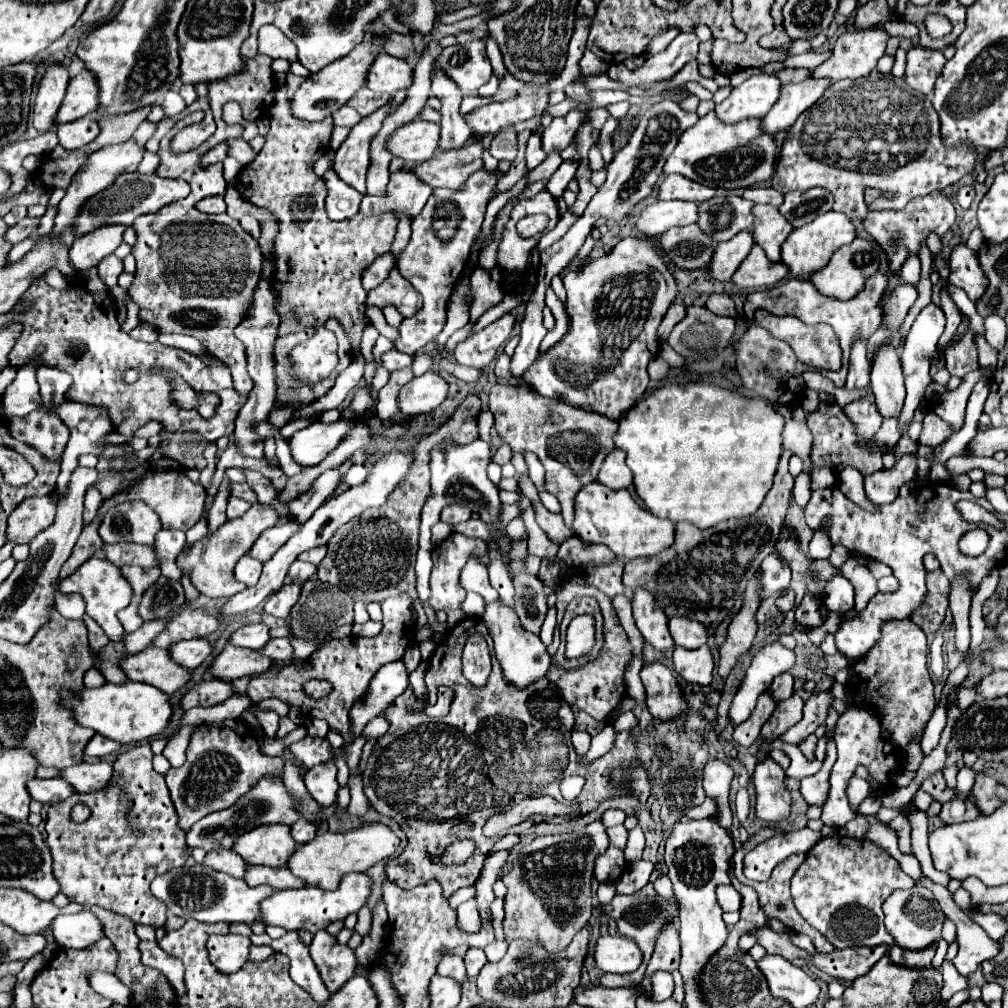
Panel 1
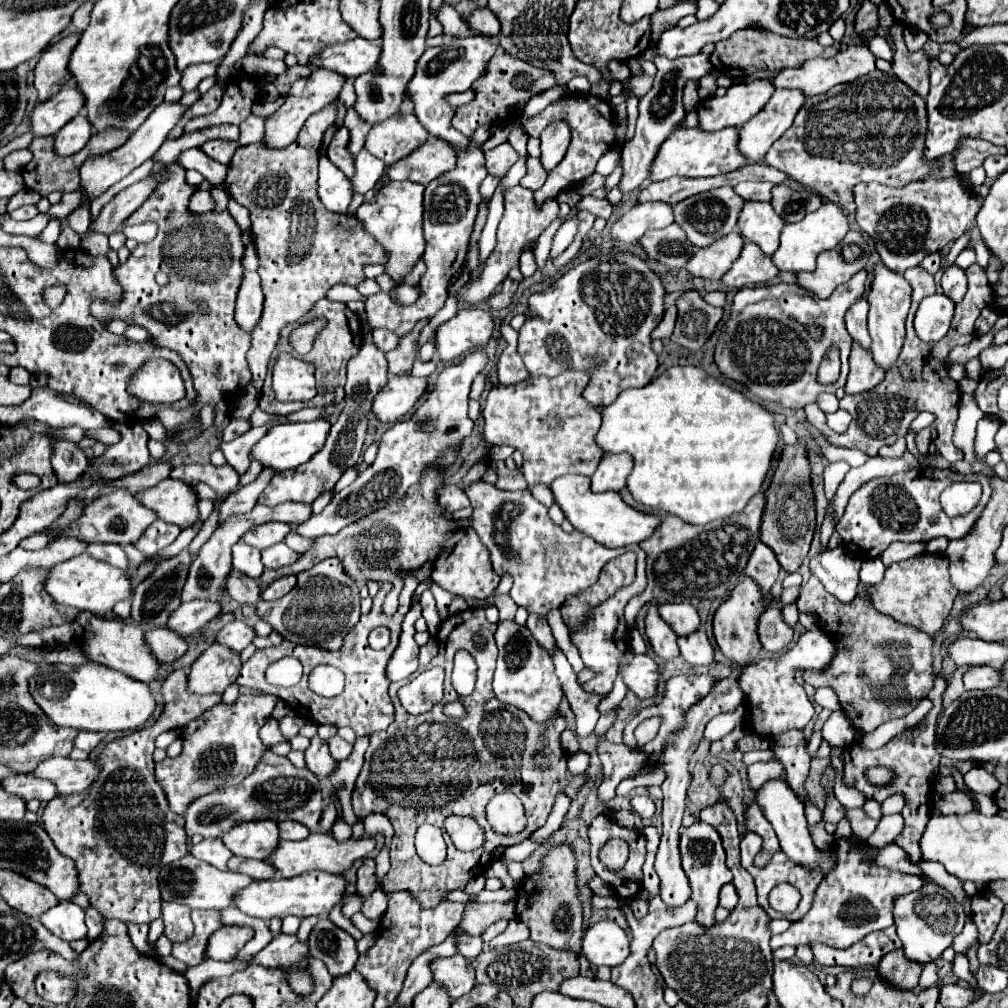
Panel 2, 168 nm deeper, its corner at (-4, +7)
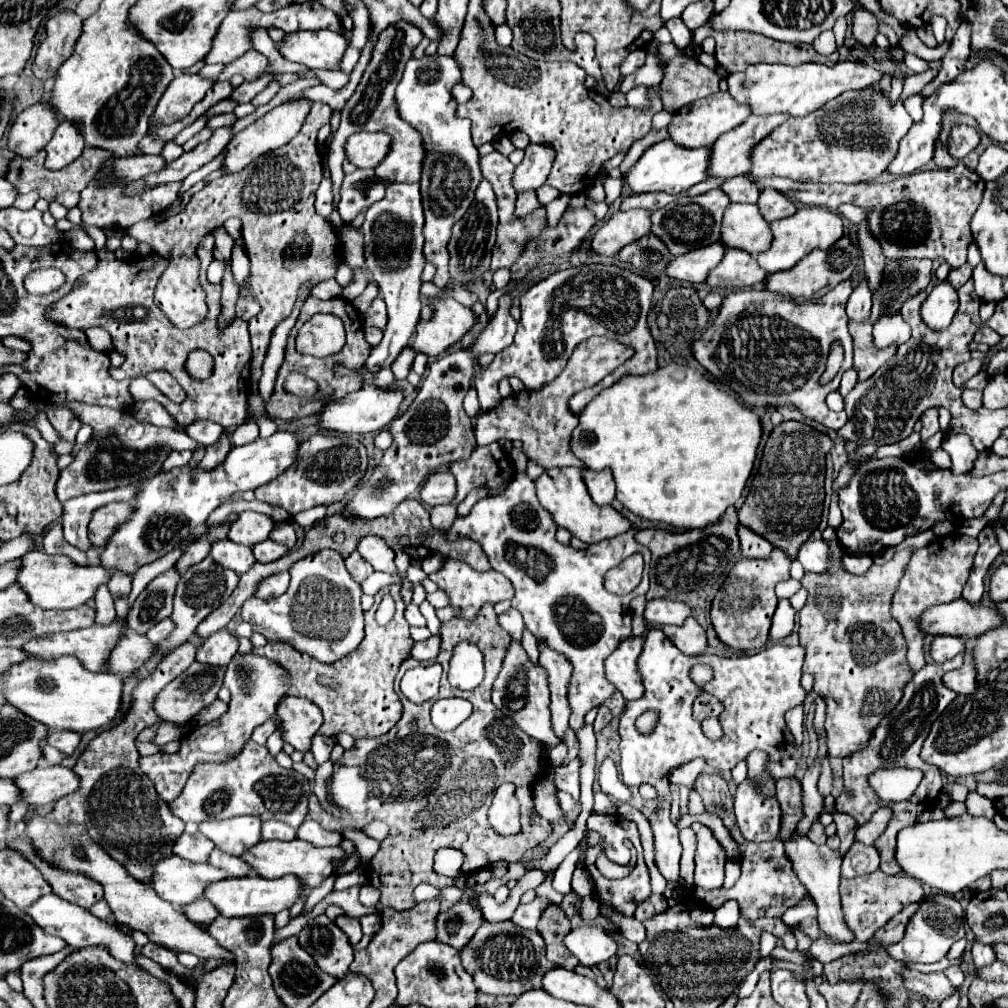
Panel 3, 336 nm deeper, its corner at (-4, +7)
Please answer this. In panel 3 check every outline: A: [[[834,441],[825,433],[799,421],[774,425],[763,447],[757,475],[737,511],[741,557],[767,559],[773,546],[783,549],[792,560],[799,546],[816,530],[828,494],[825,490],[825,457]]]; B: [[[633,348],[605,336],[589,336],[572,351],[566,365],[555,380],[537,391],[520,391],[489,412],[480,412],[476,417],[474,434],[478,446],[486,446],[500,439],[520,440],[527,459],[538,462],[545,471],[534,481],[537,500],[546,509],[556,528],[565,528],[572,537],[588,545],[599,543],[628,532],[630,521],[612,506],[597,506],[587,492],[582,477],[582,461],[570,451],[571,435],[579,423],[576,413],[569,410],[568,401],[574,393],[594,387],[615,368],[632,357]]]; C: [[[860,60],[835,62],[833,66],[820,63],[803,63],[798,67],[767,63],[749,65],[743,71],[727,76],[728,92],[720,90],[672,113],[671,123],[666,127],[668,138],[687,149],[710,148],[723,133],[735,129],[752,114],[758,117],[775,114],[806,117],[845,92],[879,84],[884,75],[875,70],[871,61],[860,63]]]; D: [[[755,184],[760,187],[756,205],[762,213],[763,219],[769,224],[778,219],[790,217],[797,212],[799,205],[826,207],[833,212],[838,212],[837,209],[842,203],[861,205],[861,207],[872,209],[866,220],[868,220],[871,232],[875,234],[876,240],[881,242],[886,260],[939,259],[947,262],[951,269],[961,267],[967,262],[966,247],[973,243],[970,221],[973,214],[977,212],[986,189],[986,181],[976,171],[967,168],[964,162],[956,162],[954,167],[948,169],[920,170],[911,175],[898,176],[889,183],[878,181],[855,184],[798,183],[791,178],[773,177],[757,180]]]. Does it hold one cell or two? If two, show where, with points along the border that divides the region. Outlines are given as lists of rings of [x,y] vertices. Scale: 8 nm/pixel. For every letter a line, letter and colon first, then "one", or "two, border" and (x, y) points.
A: two, border (739, 524), (744, 524), (756, 533), (761, 534), (773, 545)
B: two, border (544, 469), (565, 467), (567, 465), (573, 465), (581, 469)
C: two, border (729, 92), (737, 102), (746, 104), (750, 108), (751, 114)
D: two, border (760, 187), (771, 186), (798, 205)

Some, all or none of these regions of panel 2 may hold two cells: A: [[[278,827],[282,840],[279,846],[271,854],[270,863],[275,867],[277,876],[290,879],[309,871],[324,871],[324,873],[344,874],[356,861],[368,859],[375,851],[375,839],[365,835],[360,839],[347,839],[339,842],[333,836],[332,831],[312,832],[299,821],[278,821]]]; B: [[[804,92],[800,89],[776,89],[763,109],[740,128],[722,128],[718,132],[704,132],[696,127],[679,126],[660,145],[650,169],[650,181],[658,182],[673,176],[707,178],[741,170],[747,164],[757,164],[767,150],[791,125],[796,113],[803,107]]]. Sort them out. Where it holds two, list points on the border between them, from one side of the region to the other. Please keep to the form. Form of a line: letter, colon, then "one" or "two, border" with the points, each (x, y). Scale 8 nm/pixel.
A: two, border (312, 832), (298, 840), (282, 840)
B: two, border (740, 128), (737, 142), (738, 150), (749, 162)

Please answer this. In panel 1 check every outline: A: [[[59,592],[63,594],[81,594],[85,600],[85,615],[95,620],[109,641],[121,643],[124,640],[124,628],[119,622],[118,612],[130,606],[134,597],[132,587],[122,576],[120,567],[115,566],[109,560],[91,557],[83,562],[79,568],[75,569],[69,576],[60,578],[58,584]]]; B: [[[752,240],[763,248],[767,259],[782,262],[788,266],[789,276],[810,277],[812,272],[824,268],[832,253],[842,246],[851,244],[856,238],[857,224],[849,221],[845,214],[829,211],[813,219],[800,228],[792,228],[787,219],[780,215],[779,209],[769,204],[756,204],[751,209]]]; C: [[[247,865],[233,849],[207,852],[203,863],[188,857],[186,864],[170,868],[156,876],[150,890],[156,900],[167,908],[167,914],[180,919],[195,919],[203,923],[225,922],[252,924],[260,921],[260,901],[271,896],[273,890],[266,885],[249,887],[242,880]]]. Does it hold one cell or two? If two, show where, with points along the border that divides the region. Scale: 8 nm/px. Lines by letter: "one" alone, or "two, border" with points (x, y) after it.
A: one
B: two, border (793, 229), (780, 245), (780, 260)
C: two, border (202, 864), (222, 871), (241, 879)

